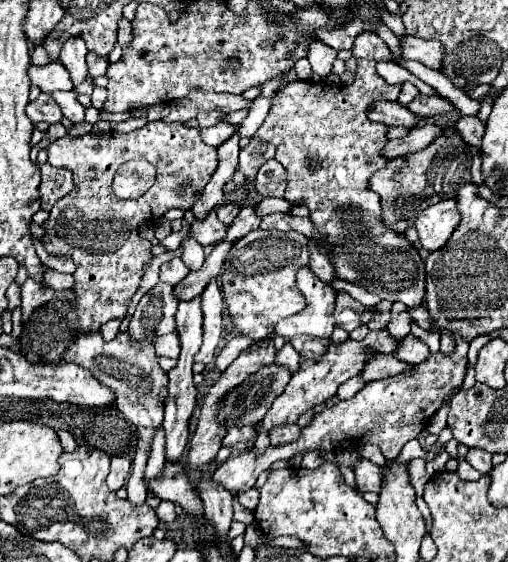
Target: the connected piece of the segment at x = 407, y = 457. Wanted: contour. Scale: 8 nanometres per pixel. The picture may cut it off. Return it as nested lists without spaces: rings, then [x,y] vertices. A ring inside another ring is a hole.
[[[412,439],[407,442],[403,449],[400,451],[399,455],[395,458],[396,461],[409,462],[415,458],[422,458],[426,462],[432,461],[437,456],[434,451],[424,451],[418,442],[418,439]]]

